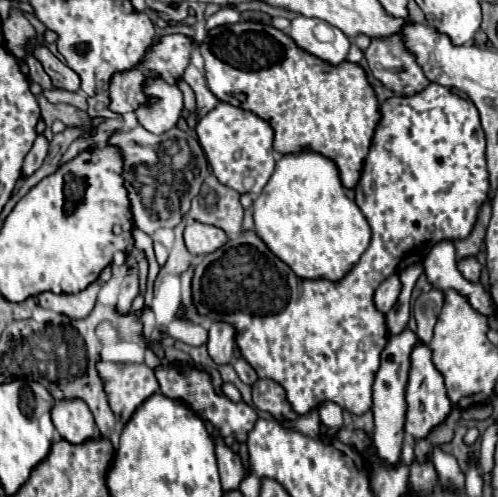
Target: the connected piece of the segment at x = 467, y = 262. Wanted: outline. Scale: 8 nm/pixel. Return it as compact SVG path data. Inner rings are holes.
M464 257L462 261L458 261L458 269L464 277L480 277L480 263L476 257Z

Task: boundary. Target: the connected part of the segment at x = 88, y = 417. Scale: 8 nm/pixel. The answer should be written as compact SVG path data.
M68 399L54 405L52 421L58 433L70 443L84 443L94 433L92 411L82 399Z

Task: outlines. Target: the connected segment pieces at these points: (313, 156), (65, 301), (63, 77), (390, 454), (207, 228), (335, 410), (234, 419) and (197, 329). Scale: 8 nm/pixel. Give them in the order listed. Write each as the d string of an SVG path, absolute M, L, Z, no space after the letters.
M314 151L282 155L282 159L278 159L276 163L276 169L268 185L254 199L252 209L258 237L270 247L270 251L276 257L290 265L294 273L302 279L338 281L358 263L358 259L370 245L370 225L362 211L358 209L358 205L346 197L336 163Z
M106 267L100 275L100 279L92 285L88 285L84 291L80 293L74 293L74 295L68 295L68 293L40 293L38 295L38 305L42 305L44 309L52 309L56 313L62 313L62 315L68 315L70 319L82 319L86 317L94 303L96 303L96 293L98 289L102 287L104 281L110 279L110 267Z
M38 45L32 49L32 55L42 63L44 71L48 73L48 77L52 79L52 85L58 89L66 89L66 91L78 91L80 89L80 79L78 75L68 69L60 59L56 59L48 47Z
M404 329L398 337L390 337L384 353L380 355L380 369L376 371L374 385L372 385L372 413L374 413L374 435L372 445L378 451L378 457L386 463L398 463L400 449L404 441L404 413L406 413L406 383L408 383L408 369L410 369L410 351L416 345L416 335L410 329Z
M188 221L184 229L184 243L192 255L208 255L228 241L226 233L214 225Z
M326 401L324 405L318 407L318 413L320 413L322 423L332 427L332 429L328 429L328 435L334 437L336 431L342 427L342 409L340 409L340 405L332 405L332 401Z
M162 365L162 367L156 369L156 377L158 377L158 383L160 383L162 395L166 395L170 399L186 401L202 419L210 421L216 429L220 429L220 435L224 437L224 441L228 445L232 445L234 437L236 437L236 441L246 441L246 435L252 431L252 427L254 427L256 419L258 419L256 411L252 407L248 407L246 403L242 403L242 401L240 403L232 403L228 397L216 395L214 387L210 383L210 377L206 373L202 373L198 369L188 369L184 373L180 373L174 367Z
M174 319L166 325L168 329L168 335L172 339L178 339L178 341L184 341L188 345L204 345L206 339L208 339L208 333L204 327L200 325L192 325L192 323L186 323L186 321L180 321L180 319Z

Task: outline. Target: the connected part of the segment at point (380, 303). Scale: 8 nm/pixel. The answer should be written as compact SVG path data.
M392 275L384 283L380 283L380 287L374 293L376 309L380 309L380 313L388 313L394 307L398 295L400 295L400 279L398 275Z

